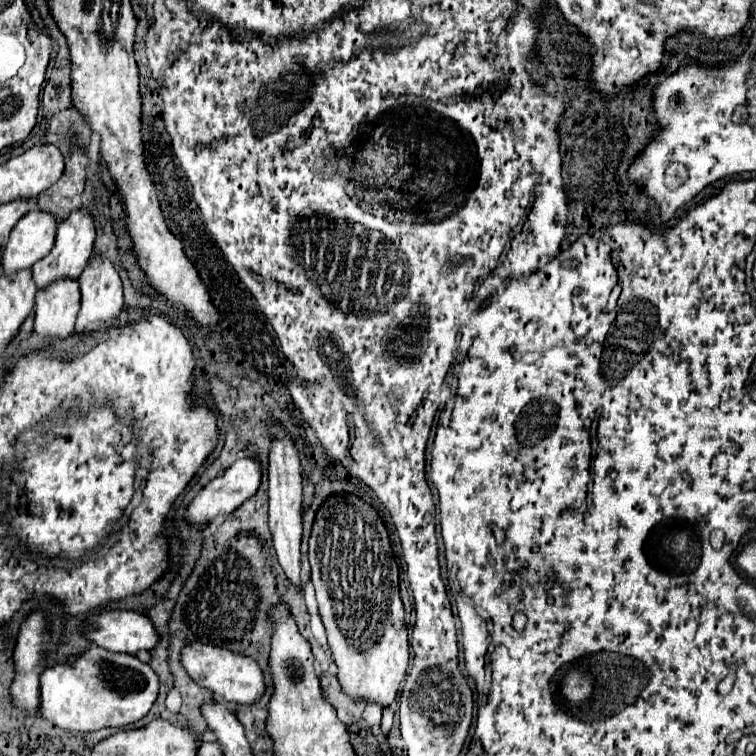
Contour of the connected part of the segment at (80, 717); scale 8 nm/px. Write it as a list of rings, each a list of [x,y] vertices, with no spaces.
[[[93,646],[75,664],[59,664],[41,674],[41,714],[55,726],[89,734],[101,728],[123,728],[149,714],[159,694],[157,674],[131,654],[117,654]]]

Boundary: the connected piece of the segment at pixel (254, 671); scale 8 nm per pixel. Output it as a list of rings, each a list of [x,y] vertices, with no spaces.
[[[193,642],[193,644],[183,648],[181,662],[183,662],[185,670],[189,672],[189,676],[199,686],[211,690],[217,698],[223,698],[227,702],[237,702],[237,704],[249,704],[251,706],[265,692],[265,680],[263,680],[263,672],[259,668],[259,664],[249,656],[229,652],[227,648]]]

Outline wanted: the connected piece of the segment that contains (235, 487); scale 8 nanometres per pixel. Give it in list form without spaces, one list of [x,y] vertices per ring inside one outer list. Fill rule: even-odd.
[[[239,458],[229,470],[225,470],[223,476],[217,476],[215,480],[211,480],[195,496],[195,500],[187,508],[189,522],[193,522],[193,524],[209,524],[215,518],[233,512],[235,508],[239,508],[247,498],[251,498],[257,492],[259,484],[261,484],[261,464],[259,464],[259,460],[257,458]]]

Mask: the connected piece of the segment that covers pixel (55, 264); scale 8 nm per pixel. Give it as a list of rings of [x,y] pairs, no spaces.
[[[85,208],[73,210],[65,220],[59,222],[55,246],[49,252],[49,256],[45,256],[43,260],[39,260],[33,266],[33,280],[35,280],[35,284],[39,288],[43,288],[45,284],[51,284],[53,280],[59,280],[61,276],[69,276],[69,278],[77,280],[79,274],[83,272],[89,256],[91,256],[93,242],[95,242],[95,222],[93,222],[93,216]]]

